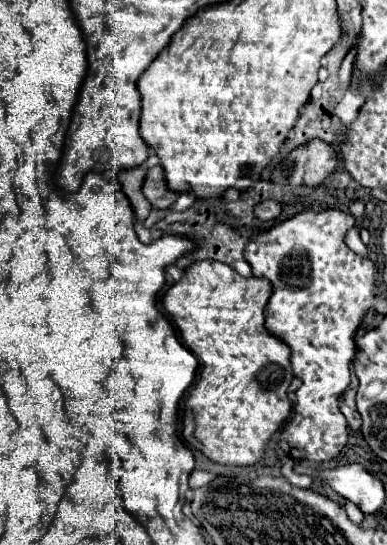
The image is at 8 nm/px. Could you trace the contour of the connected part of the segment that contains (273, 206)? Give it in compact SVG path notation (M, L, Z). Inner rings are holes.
M263 201L263 203L259 203L257 207L255 207L255 217L259 217L261 221L271 221L271 219L275 219L277 215L281 213L281 203L277 203L277 201Z

